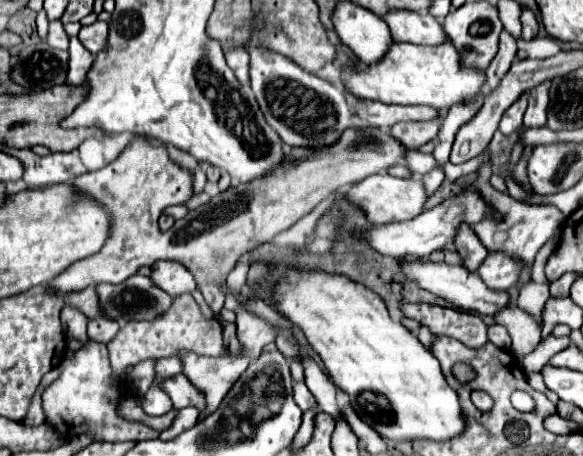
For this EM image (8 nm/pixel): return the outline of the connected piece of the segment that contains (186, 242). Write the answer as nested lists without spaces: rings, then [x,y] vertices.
[[[380,128],[348,130],[348,134],[328,150],[292,150],[286,146],[284,166],[280,166],[276,174],[268,174],[268,178],[260,178],[260,182],[252,182],[252,186],[232,184],[226,192],[190,212],[188,218],[178,220],[168,232],[162,232],[158,228],[160,214],[168,206],[184,204],[194,196],[194,176],[180,168],[162,144],[154,144],[148,136],[136,136],[114,162],[74,180],[80,190],[98,198],[98,202],[112,212],[112,238],[108,238],[108,244],[92,258],[68,266],[50,286],[66,294],[68,290],[80,290],[100,282],[120,284],[142,266],[154,266],[158,260],[174,260],[194,274],[198,290],[214,310],[214,318],[218,318],[224,306],[222,288],[226,276],[244,254],[288,230],[326,200],[330,192],[394,166],[396,160],[404,158],[404,152],[406,150],[396,146],[396,142],[388,138],[388,132]]]

